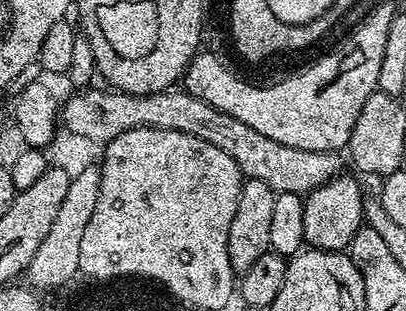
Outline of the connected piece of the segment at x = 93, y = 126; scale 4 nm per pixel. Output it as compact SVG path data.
M83 88L71 92L72 95L60 109L60 121L65 129L84 135L97 143L107 143L124 135L124 131L132 131L140 127L152 127L168 131L184 131L190 137L199 137L212 147L220 147L226 155L232 155L236 167L240 167L243 178L260 179L260 183L268 183L275 194L297 193L305 195L316 191L324 183L343 172L342 161L337 152L300 151L300 147L284 147L284 143L276 143L276 139L268 139L268 135L260 135L248 123L240 123L224 111L212 107L204 99L187 93L185 88L165 89L163 93L148 95L132 95L119 93L109 88Z

